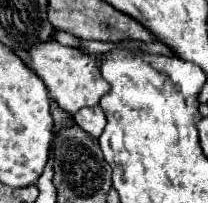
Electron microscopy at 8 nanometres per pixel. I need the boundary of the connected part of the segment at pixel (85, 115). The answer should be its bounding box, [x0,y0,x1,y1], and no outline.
[74,107,106,137]

